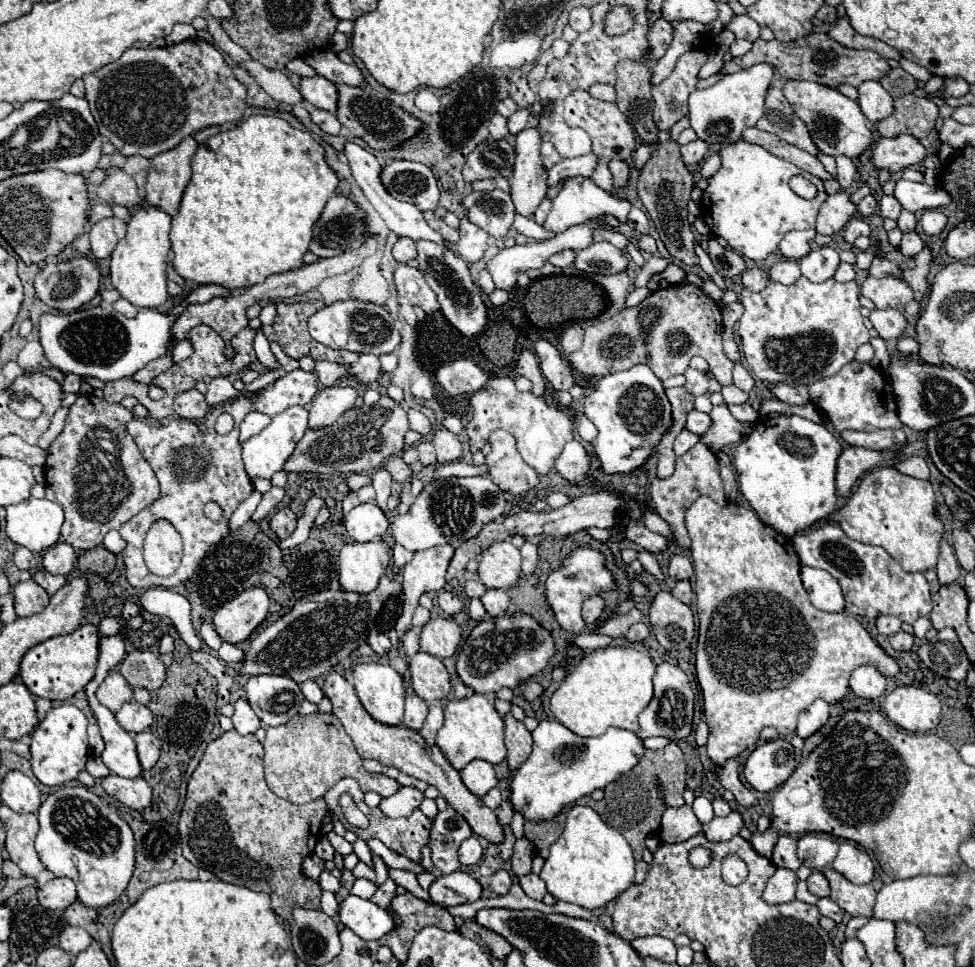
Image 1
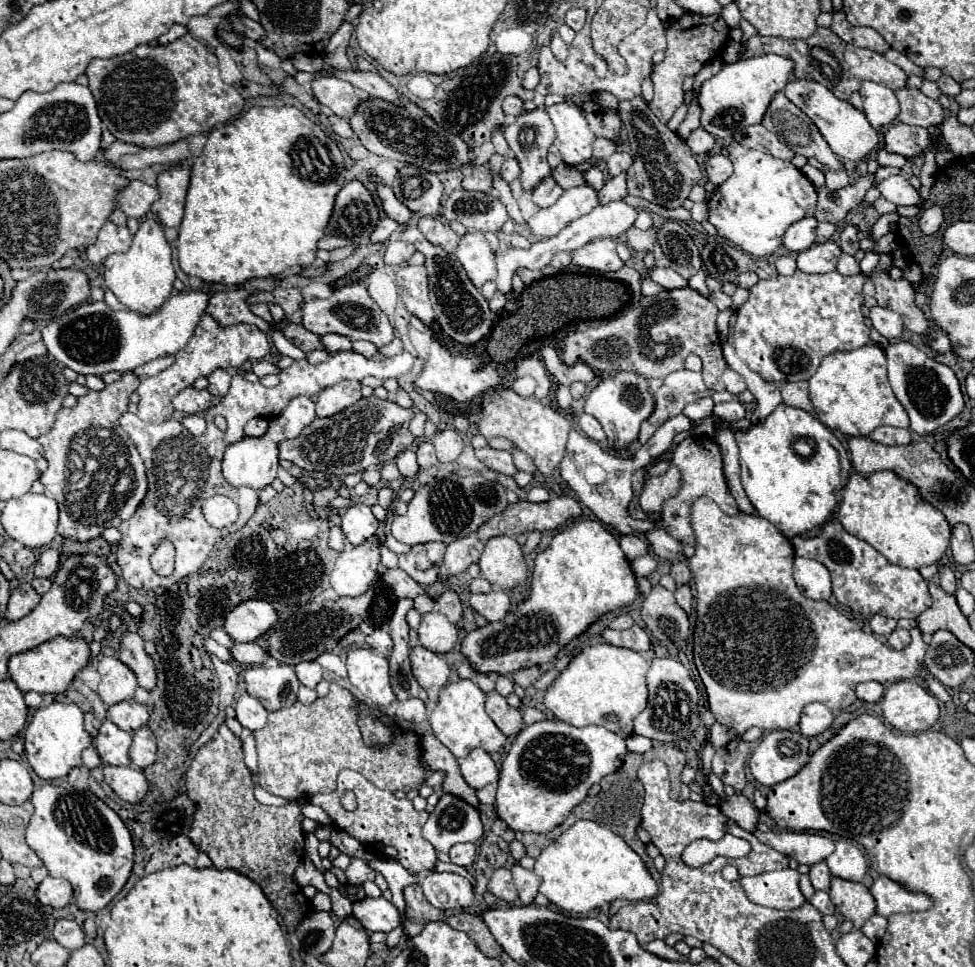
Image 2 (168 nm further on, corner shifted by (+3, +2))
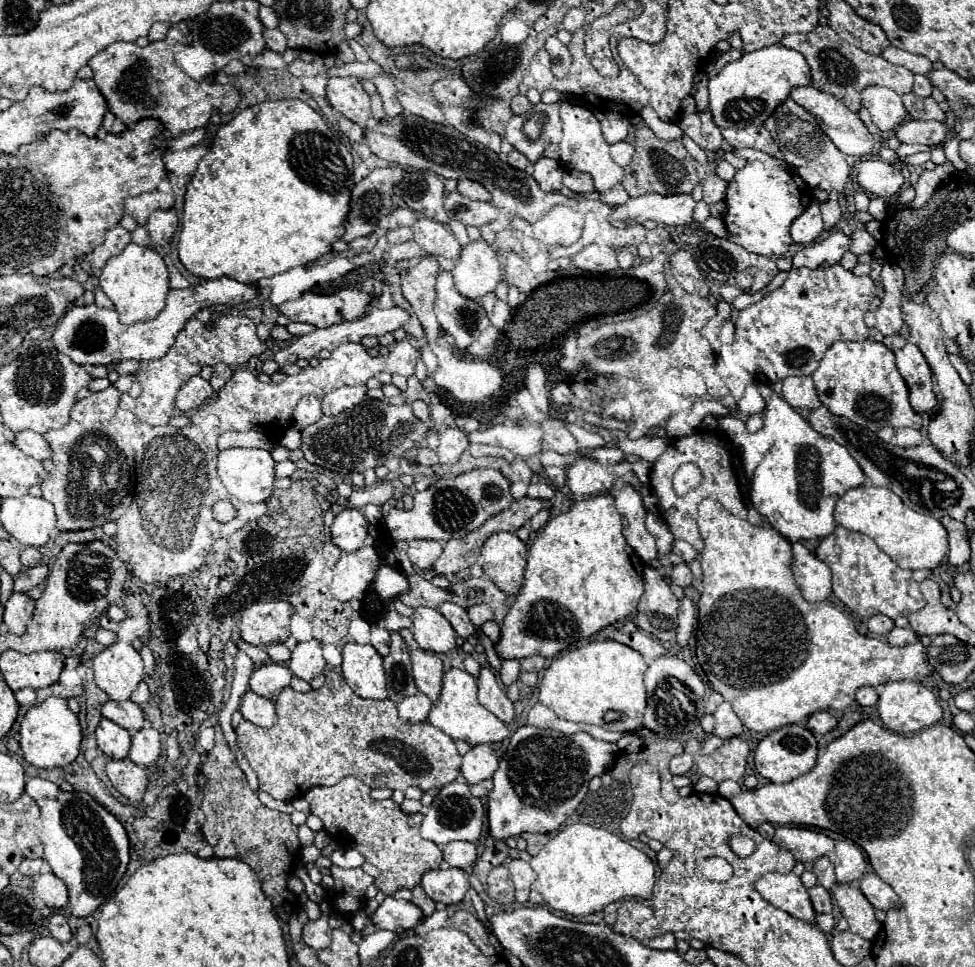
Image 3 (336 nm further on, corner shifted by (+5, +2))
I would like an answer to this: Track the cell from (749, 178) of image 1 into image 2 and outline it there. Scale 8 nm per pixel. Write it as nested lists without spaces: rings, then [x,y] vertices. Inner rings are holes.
[[[738,142],[728,146],[728,158],[734,164],[734,172],[708,200],[708,222],[714,224],[718,236],[744,252],[756,258],[770,256],[782,246],[782,234],[790,224],[814,216],[818,202],[816,188],[790,160],[770,158]]]

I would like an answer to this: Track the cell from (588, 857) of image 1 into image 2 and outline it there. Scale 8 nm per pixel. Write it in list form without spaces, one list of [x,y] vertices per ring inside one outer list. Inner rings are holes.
[[[578,820],[546,846],[536,858],[534,872],[542,878],[540,892],[560,910],[572,914],[586,914],[612,900],[650,900],[658,892],[640,856],[612,830],[590,820]]]

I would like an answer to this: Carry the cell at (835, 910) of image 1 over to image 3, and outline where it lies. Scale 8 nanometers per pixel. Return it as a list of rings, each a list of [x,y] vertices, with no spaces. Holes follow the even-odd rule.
[[[812,886],[808,892],[810,892],[810,900],[816,912],[832,912],[832,896],[824,886]]]

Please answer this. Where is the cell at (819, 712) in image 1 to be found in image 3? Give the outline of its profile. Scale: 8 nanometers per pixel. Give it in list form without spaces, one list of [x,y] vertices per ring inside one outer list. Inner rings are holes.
[[[818,710],[816,714],[810,714],[806,720],[806,728],[812,730],[814,734],[824,734],[832,730],[834,726],[836,726],[836,716],[826,710]]]

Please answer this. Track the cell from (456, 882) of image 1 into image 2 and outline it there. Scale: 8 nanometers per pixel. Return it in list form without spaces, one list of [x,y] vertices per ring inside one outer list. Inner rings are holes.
[[[430,872],[422,880],[422,890],[426,900],[440,910],[468,908],[474,902],[472,884],[460,874]]]

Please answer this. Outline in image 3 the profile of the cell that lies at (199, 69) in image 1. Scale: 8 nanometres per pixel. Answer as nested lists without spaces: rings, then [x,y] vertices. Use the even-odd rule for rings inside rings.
[[[170,26],[166,38],[160,42],[150,42],[146,48],[140,48],[134,42],[114,42],[114,44],[106,46],[104,50],[100,50],[96,56],[92,56],[88,62],[88,66],[94,70],[94,82],[106,98],[108,110],[112,114],[116,114],[126,126],[136,124],[140,118],[156,118],[160,122],[160,138],[158,140],[174,138],[184,130],[202,128],[208,124],[208,120],[214,112],[228,114],[228,112],[234,112],[240,104],[240,92],[232,84],[218,84],[218,82],[212,82],[212,78],[208,78],[208,82],[196,82],[196,80],[188,78],[180,70],[180,66],[176,66],[176,62],[172,58],[170,48],[176,42],[188,42],[188,38],[184,36],[184,32],[178,26]]]

